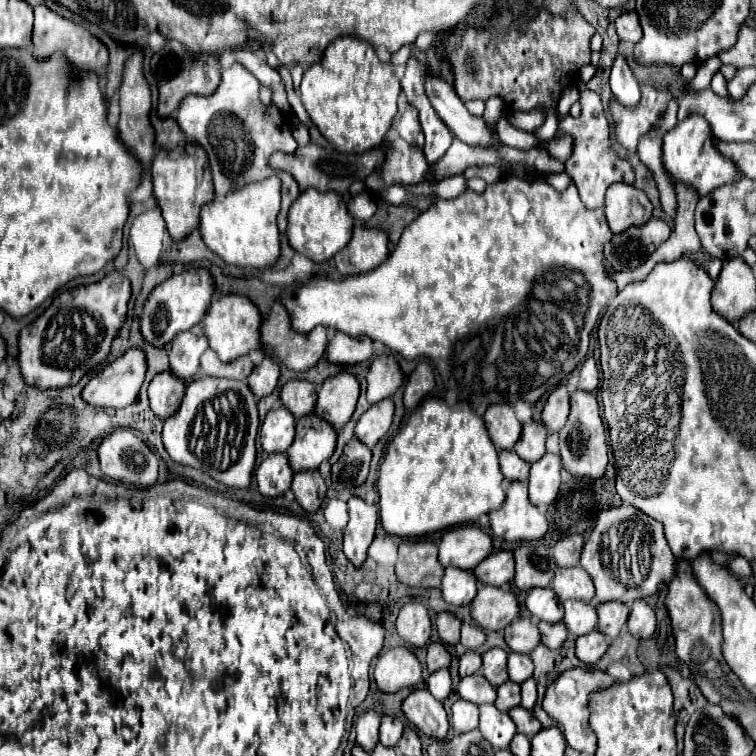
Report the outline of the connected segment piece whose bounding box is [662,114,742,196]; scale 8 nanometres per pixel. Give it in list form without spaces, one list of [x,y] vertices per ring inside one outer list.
[[[692,114],[692,118],[678,122],[676,128],[672,128],[664,136],[664,146],[662,146],[664,168],[668,170],[672,180],[684,180],[686,184],[694,186],[700,196],[704,196],[704,194],[712,192],[714,188],[720,188],[728,182],[736,182],[742,176],[736,162],[732,162],[732,158],[724,158],[724,154],[720,154],[716,150],[716,144],[714,144],[716,140],[712,140],[712,138],[714,138],[714,134],[712,134],[708,122],[704,122],[704,118],[700,118],[700,114]]]

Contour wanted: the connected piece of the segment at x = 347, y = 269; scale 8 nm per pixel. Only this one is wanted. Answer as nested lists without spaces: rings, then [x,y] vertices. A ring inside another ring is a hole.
[[[362,224],[354,226],[350,242],[334,256],[336,270],[342,276],[364,274],[374,270],[390,254],[388,234],[380,228],[366,228]]]

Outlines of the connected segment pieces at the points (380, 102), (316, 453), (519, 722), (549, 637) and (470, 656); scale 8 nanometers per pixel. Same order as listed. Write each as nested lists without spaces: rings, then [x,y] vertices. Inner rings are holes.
[[[336,38],[324,58],[312,64],[300,84],[300,98],[322,136],[338,152],[362,154],[382,144],[384,134],[396,116],[400,82],[392,74],[392,64],[382,62],[376,50],[358,38]]]
[[[316,412],[300,418],[296,422],[296,438],[286,452],[292,470],[316,470],[334,454],[336,438],[336,430],[332,430],[324,418],[316,418]]]
[[[514,706],[510,712],[510,718],[514,720],[518,732],[526,734],[526,736],[534,736],[536,732],[542,730],[542,724],[534,718],[534,714],[530,710],[524,710],[522,706]]]
[[[564,620],[556,622],[556,624],[550,624],[550,622],[540,622],[538,624],[540,628],[540,634],[542,634],[542,642],[548,646],[548,648],[558,648],[566,642],[568,638],[568,630],[564,630]]]
[[[466,652],[460,656],[460,676],[468,676],[480,670],[480,654]]]

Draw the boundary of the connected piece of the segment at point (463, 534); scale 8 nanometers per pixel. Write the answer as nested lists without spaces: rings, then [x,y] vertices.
[[[462,526],[446,532],[440,542],[440,564],[472,570],[492,552],[492,538],[476,528]]]

